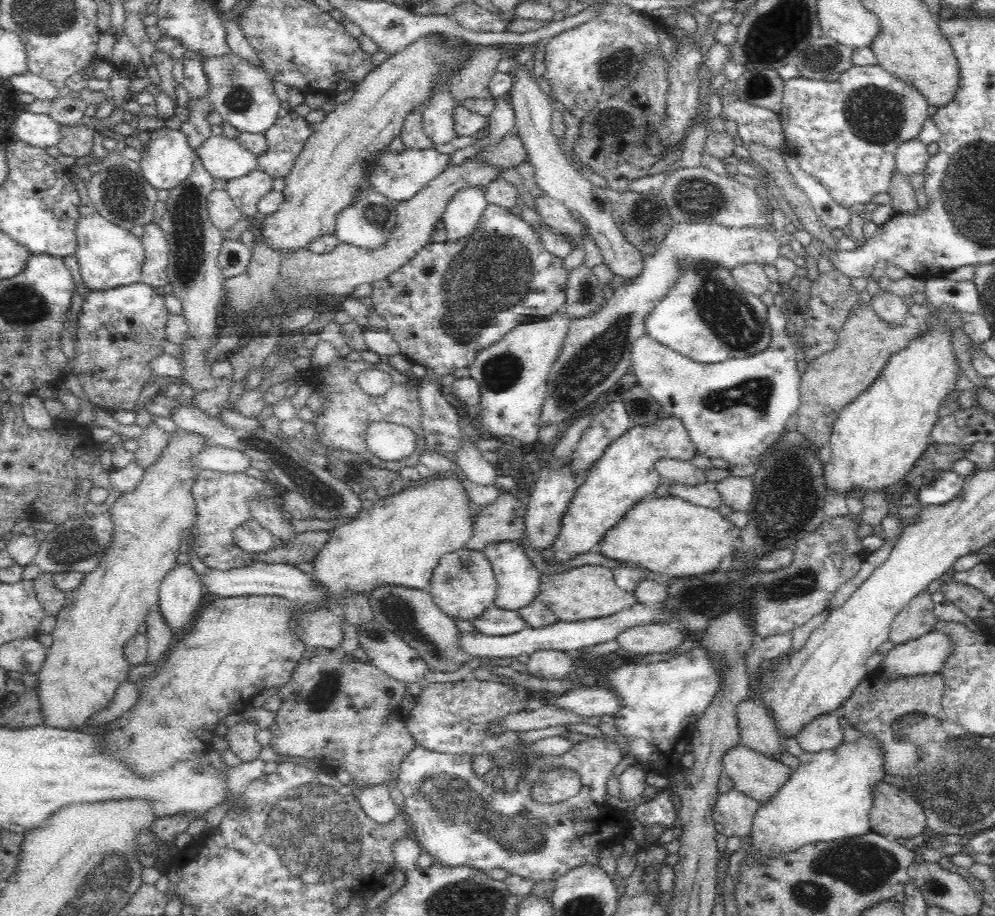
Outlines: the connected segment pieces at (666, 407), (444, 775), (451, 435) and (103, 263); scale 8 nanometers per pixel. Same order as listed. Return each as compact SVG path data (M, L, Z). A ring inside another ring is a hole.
M773 305L767 308L768 322L772 326L772 344L764 352L746 358L731 358L716 363L701 363L676 353L647 335L640 336L631 346L631 371L637 382L656 399L663 412L680 419L686 427L697 452L709 458L723 458L729 466L755 463L772 445L785 428L786 421L800 404L801 373L796 367L795 348L786 332L784 311Z
M588 737L588 740L574 744L574 747L565 754L561 756L539 756L539 760L536 760L534 763L529 763L525 765L523 771L521 772L520 778L518 778L518 784L516 784L516 792L508 792L503 789L496 789L492 785L488 785L480 779L480 776L474 774L472 770L472 762L474 758L470 755L446 755L439 754L436 752L431 752L430 750L425 750L422 746L417 745L405 758L401 764L400 770L397 776L397 783L394 783L395 786L402 792L405 798L404 806L400 808L402 812L407 815L407 820L411 825L411 831L413 838L416 840L421 850L432 855L434 857L434 862L440 863L442 865L457 867L457 866L470 866L478 870L484 871L485 873L491 874L493 868L504 868L507 870L507 873L518 874L524 878L532 878L534 882L537 880L548 880L552 879L557 881L561 876L564 876L568 870L574 868L575 866L580 865L598 865L598 859L596 859L596 849L599 846L605 848L610 848L614 843L621 843L622 840L626 837L626 834L630 834L632 831L632 824L628 820L626 814L620 813L617 808L613 808L606 801L605 795L606 792L606 781L608 777L612 775L612 769L618 765L624 756L622 755L620 746L611 738L605 740L600 738ZM556 766L563 766L564 768L569 768L573 770L581 778L581 790L576 796L562 800L558 804L544 804L536 802L532 795L530 794L530 784L534 780L540 778L540 774L546 770L546 768L556 768Z
M488 204L476 230L467 239L456 244L430 242L420 248L416 256L398 271L371 285L372 308L386 319L387 332L399 345L400 353L426 368L425 377L420 378L424 384L420 384L417 390L426 449L444 454L456 452L461 439L457 409L442 386L442 376L458 368L468 367L480 350L492 347L512 328L563 310L567 284L568 272L563 260L543 248L538 234L530 224L506 208ZM496 312L504 312L504 320L492 318Z
M94 204L79 207L79 220L76 224L76 258L84 284L92 291L106 290L131 285L141 281L141 271L145 260L145 251L140 238L128 230L110 223L96 211Z

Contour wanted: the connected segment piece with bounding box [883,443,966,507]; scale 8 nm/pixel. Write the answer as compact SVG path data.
M928 444L924 454L914 462L908 474L883 491L888 504L908 506L910 496L916 496L920 487L927 487L940 472L951 469L955 460L965 457L966 448L955 444Z

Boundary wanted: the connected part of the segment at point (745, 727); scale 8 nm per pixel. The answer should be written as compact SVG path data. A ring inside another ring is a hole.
M744 700L737 707L737 720L742 745L758 752L759 754L765 755L770 759L774 759L777 753L785 752L781 737L779 736L778 731L776 731L775 722L767 714L766 708L758 705L754 700Z

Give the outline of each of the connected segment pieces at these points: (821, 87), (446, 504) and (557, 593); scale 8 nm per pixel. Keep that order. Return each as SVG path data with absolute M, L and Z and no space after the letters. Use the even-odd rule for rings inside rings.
M880 65L856 66L847 67L844 71L839 72L832 79L810 79L806 77L789 78L784 81L782 106L779 113L780 126L786 139L786 150L791 155L796 157L800 168L804 169L810 176L813 176L824 188L828 189L828 193L833 200L840 204L840 206L850 210L851 206L855 204L864 204L872 202L873 197L878 193L888 192L888 185L892 173L895 170L895 152L899 144L908 143L911 140L918 139L921 128L925 123L928 115L928 101L924 95L916 87L908 83L904 83L896 76L884 70Z
M451 472L450 476L442 476L442 479L437 479L437 476L431 476L430 482L426 484L418 484L416 488L405 488L401 490L398 494L390 495L375 501L372 501L372 506L361 510L356 517L351 520L348 520L348 523L342 524L341 526L335 527L330 530L330 538L328 542L322 547L319 554L316 555L316 558L312 560L314 568L310 572L312 579L330 595L328 600L322 600L322 602L312 602L312 604L293 604L292 610L290 610L290 627L295 630L297 629L297 618L306 611L315 611L316 609L326 609L328 611L334 611L338 607L342 607L345 604L345 598L348 593L360 593L366 598L369 595L369 592L372 592L374 589L378 588L380 585L396 585L404 586L410 588L420 589L422 591L428 591L430 586L430 580L432 578L433 570L436 568L436 565L439 563L440 557L446 555L449 552L454 552L455 550L464 548L466 543L472 538L472 518L474 514L470 511L470 499L464 486L459 480L456 474Z
M583 565L552 575L541 575L537 596L560 621L579 621L610 616L624 610L637 600L632 593L622 590L610 568L601 565Z

